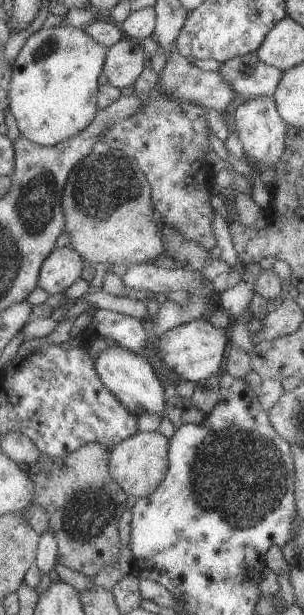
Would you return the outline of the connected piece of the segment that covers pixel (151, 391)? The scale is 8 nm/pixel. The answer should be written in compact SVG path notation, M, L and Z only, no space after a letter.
M119 345L106 346L97 353L94 369L103 386L136 416L141 413L155 413L160 416L165 402L163 399L164 387L159 384L145 356Z

